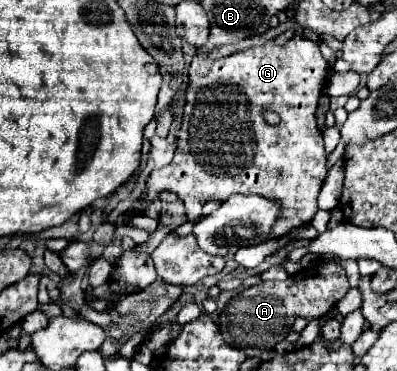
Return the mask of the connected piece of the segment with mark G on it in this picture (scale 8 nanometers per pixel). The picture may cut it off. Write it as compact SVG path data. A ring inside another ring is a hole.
M294 36L286 46L276 44L276 40L268 40L262 46L216 60L196 54L188 76L190 82L186 88L186 106L174 160L166 168L154 170L146 182L156 182L158 190L170 190L178 194L188 222L200 218L202 206L208 200L226 200L236 192L276 198L282 204L284 218L280 218L272 228L272 238L284 236L292 228L312 220L316 214L316 196L328 172L328 156L322 132L316 126L316 108L322 88L326 86L328 62L320 54L318 44L308 38ZM264 112L276 112L280 116L280 124L270 126L262 116Z

